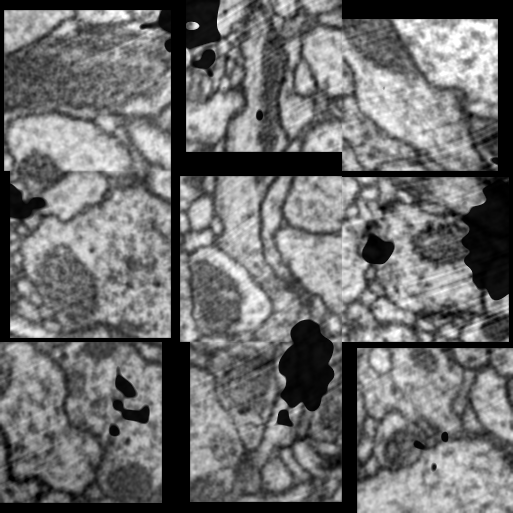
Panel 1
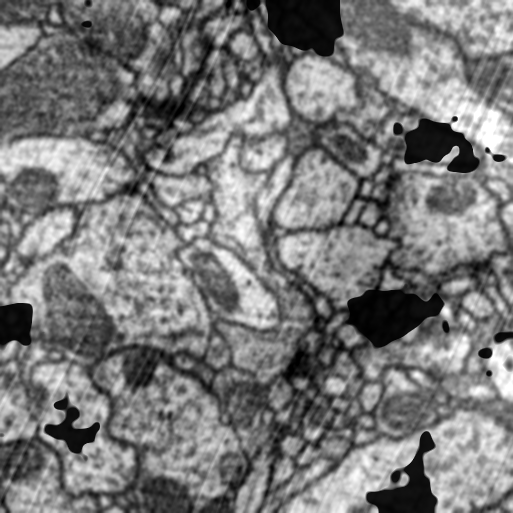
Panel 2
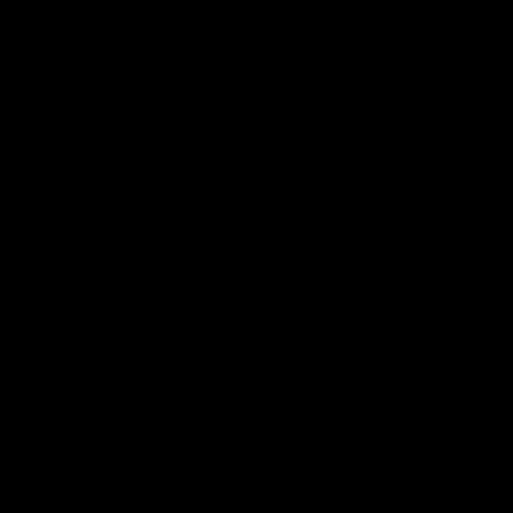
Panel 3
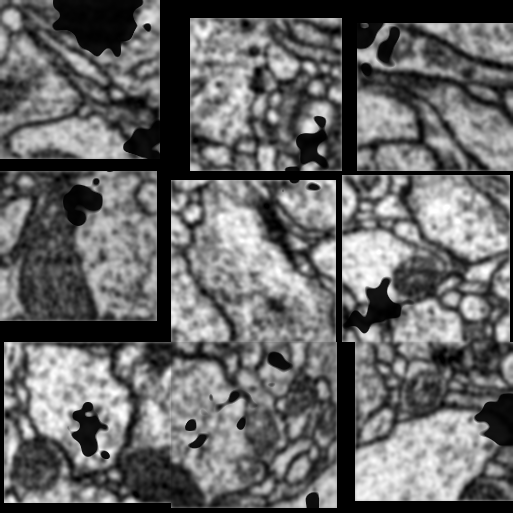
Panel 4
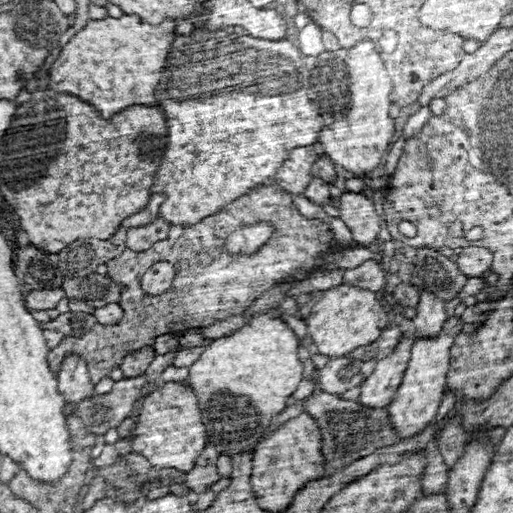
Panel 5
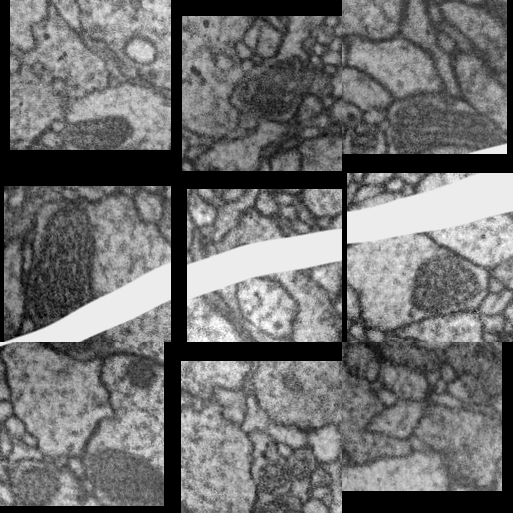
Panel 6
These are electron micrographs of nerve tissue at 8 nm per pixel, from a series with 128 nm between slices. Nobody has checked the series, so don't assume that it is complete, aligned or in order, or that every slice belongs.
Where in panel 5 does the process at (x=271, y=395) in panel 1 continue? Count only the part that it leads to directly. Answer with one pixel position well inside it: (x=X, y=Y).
(x=79, y=259)

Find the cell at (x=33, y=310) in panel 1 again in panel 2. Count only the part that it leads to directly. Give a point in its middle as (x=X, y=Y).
(x=39, y=354)

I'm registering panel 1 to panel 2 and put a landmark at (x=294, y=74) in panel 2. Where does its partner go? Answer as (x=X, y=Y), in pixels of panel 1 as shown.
(x=330, y=47)

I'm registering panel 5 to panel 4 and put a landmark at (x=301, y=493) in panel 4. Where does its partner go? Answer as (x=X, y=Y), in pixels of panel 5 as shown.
(x=19, y=300)

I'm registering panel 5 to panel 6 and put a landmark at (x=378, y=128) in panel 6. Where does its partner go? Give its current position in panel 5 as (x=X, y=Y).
(x=349, y=390)

